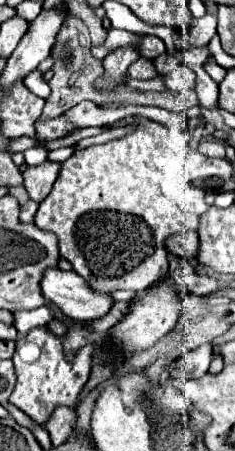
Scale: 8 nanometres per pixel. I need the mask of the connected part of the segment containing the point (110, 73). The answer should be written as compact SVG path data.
M127 45L127 47L117 47L113 49L105 59L105 77L101 81L97 81L97 89L107 89L113 83L121 83L125 81L125 71L131 63L135 63L137 59L141 59L141 53L135 45Z

